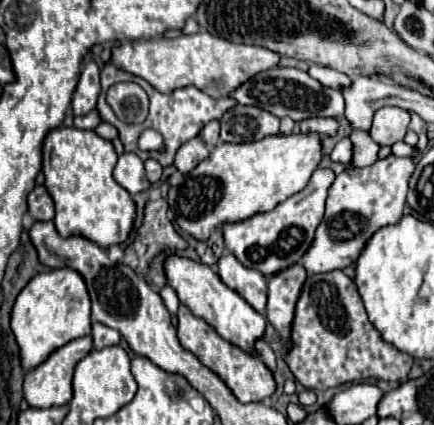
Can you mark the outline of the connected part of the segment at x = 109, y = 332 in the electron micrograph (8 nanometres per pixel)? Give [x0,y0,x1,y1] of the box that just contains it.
[93,323,121,349]

